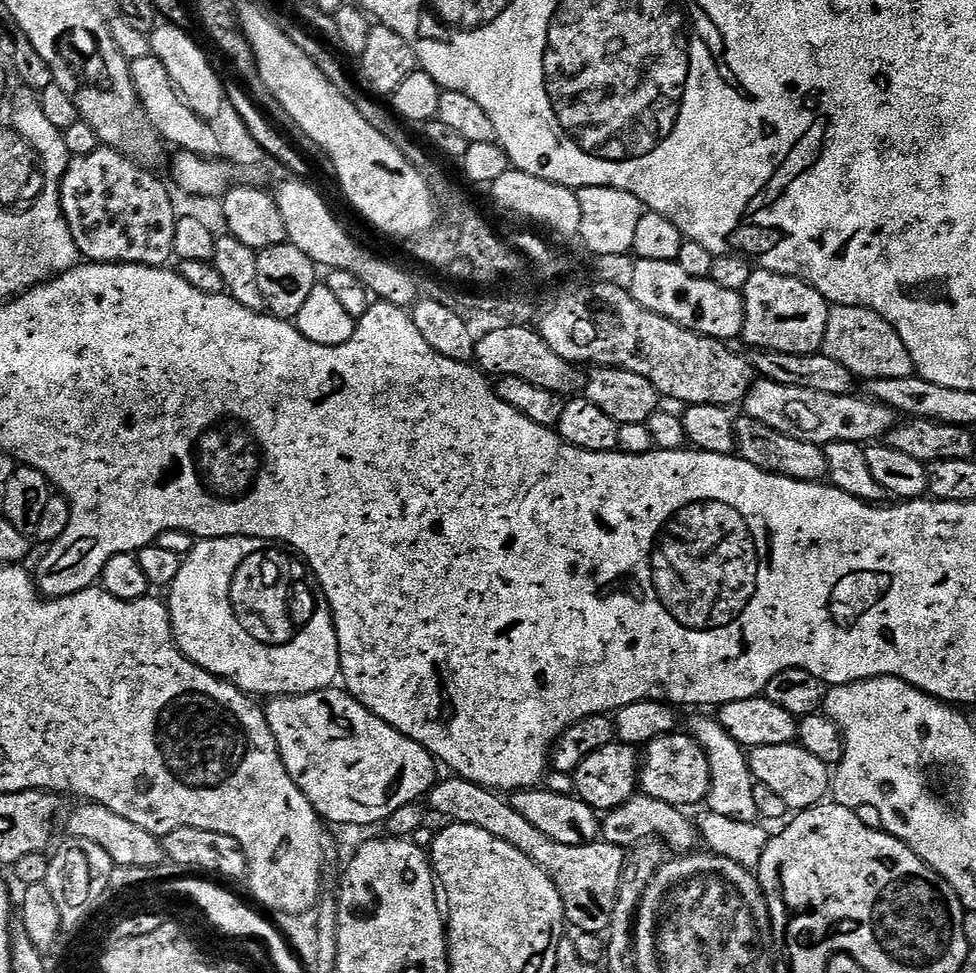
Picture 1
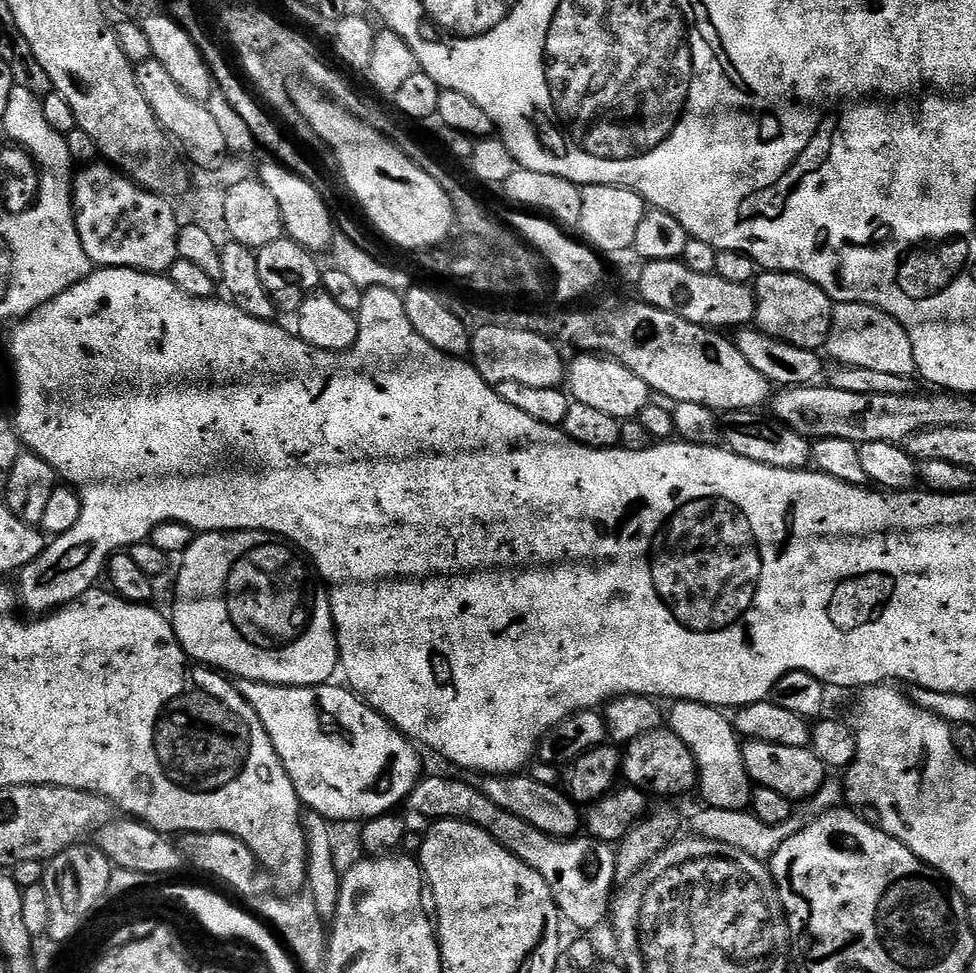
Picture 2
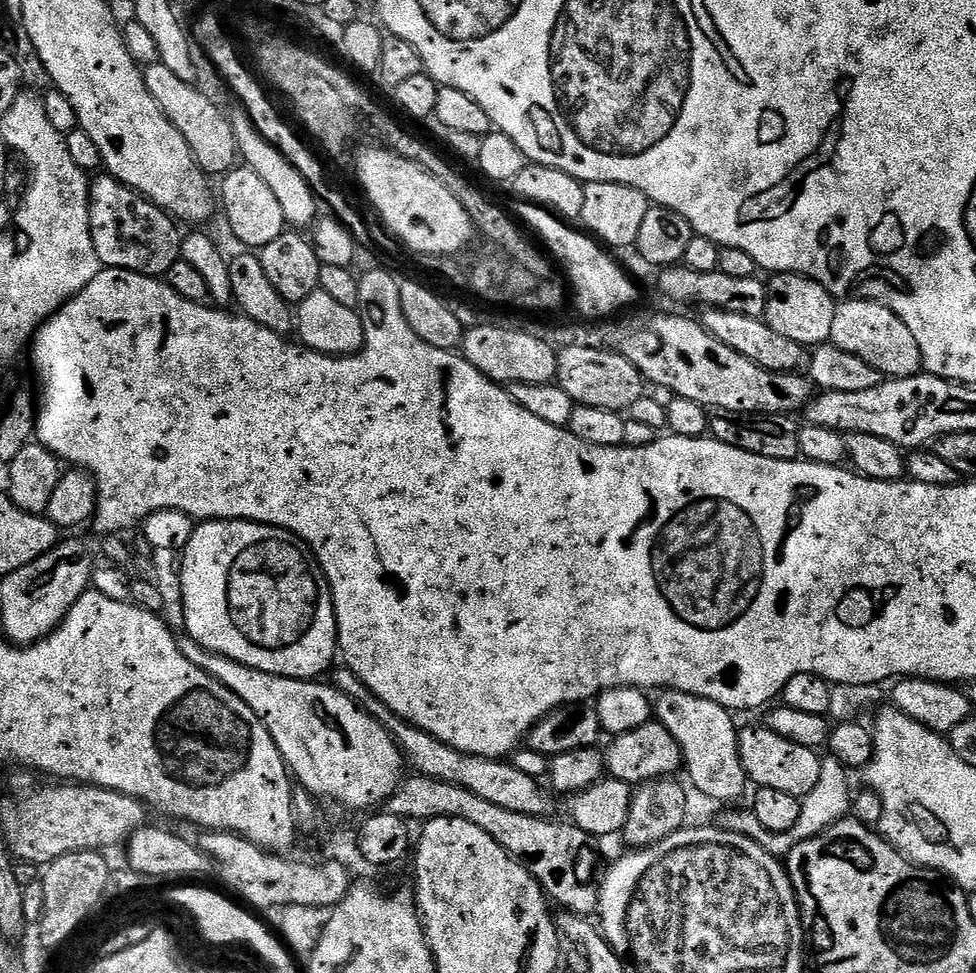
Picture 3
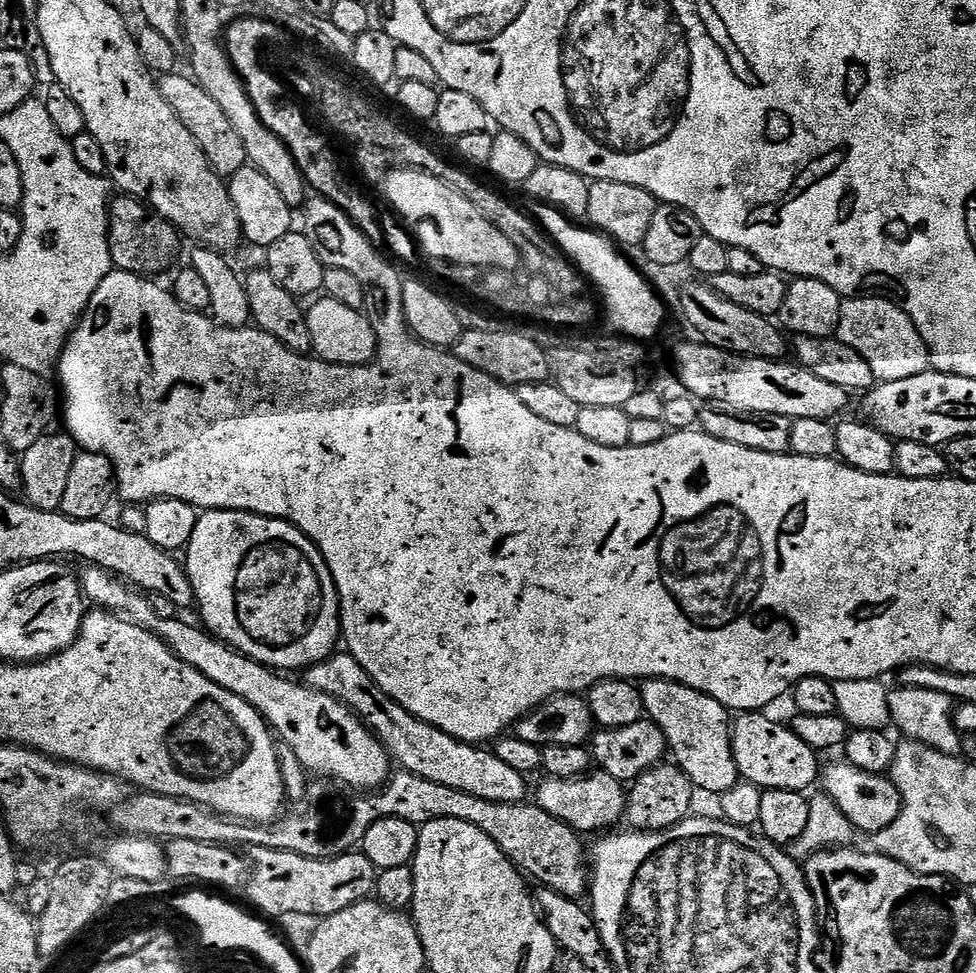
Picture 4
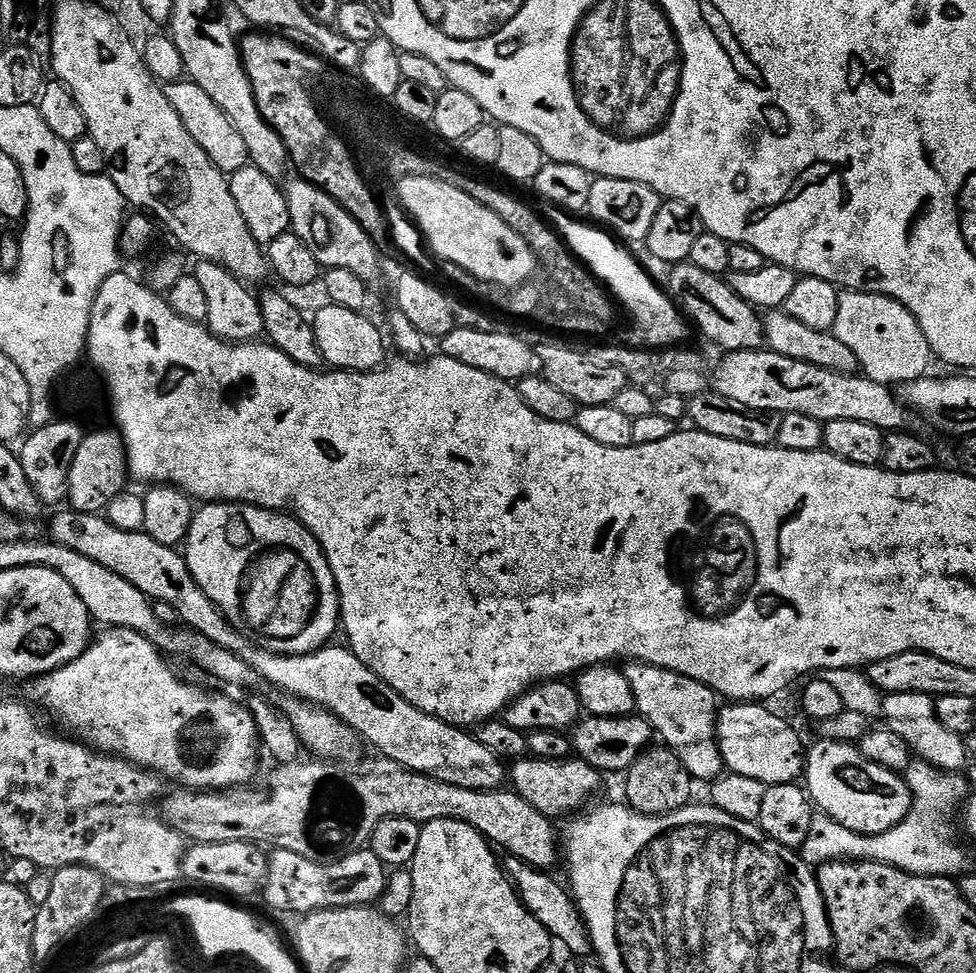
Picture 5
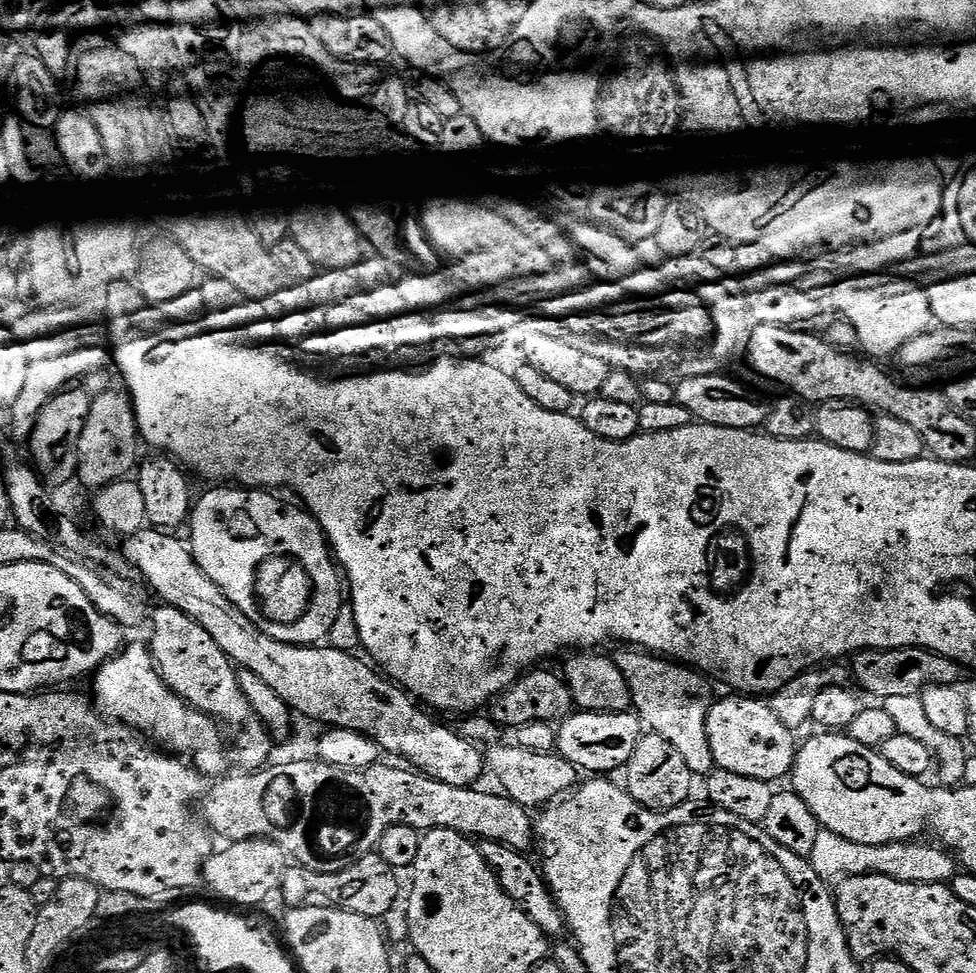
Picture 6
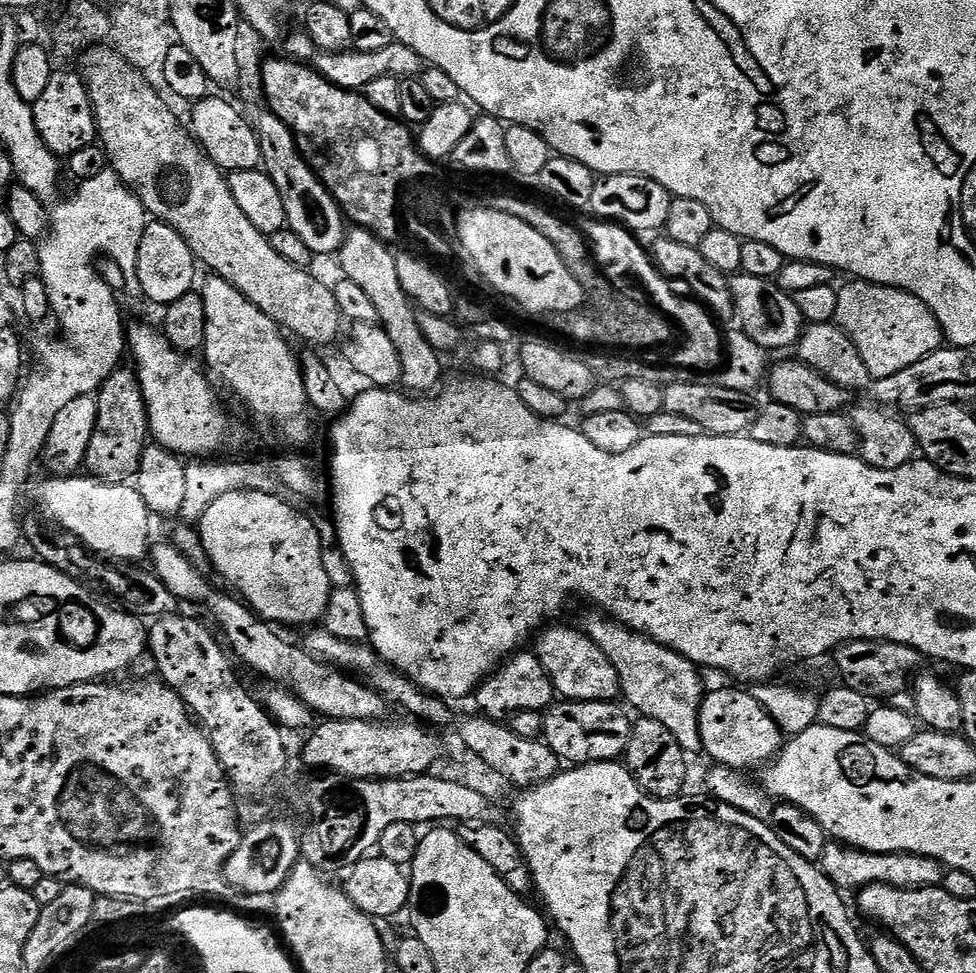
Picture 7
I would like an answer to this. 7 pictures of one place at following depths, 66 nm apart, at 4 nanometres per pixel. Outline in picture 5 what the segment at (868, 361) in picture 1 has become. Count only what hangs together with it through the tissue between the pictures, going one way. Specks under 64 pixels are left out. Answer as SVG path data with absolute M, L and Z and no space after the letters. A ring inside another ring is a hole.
M845 291L840 297L834 331L839 340L846 342L846 346L857 353L862 348L860 340L868 344L868 360L876 368L888 368L906 359L911 348L916 351L916 360L920 364L926 363L932 356L932 347L916 325L916 319L897 300L876 292Z

